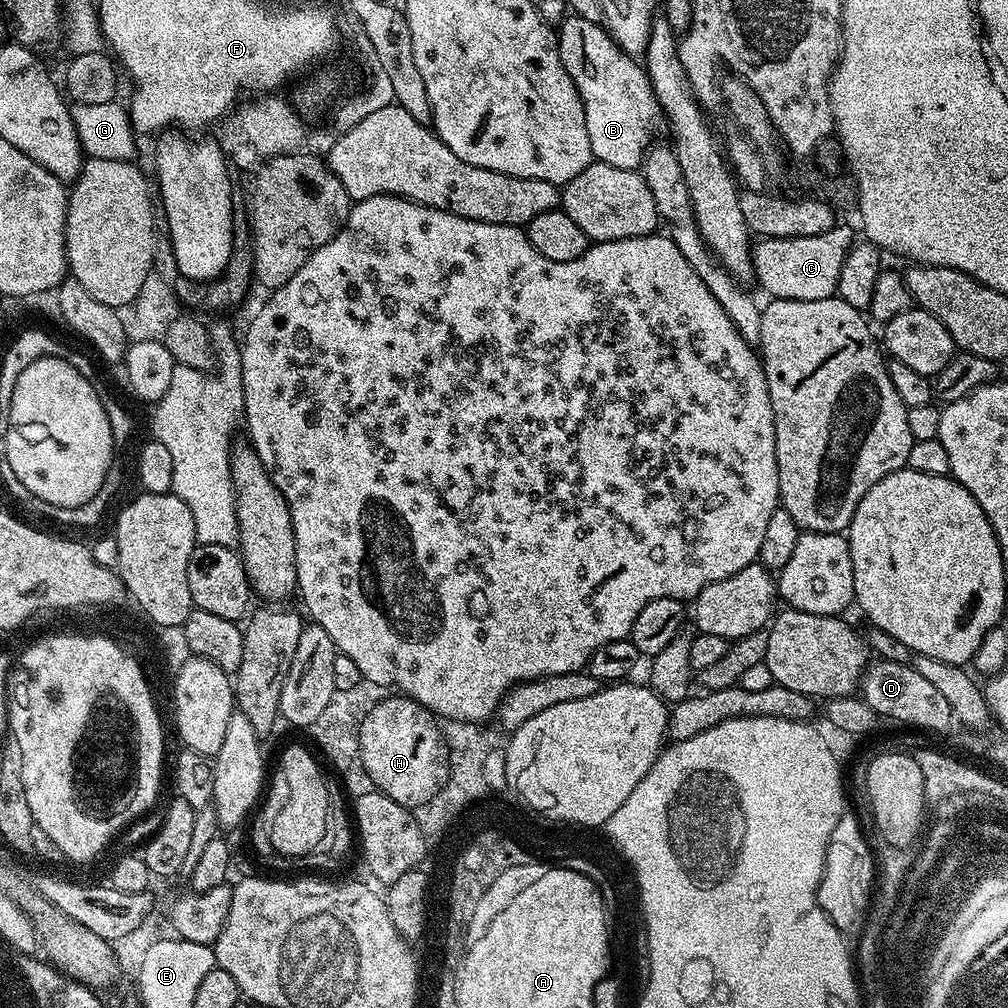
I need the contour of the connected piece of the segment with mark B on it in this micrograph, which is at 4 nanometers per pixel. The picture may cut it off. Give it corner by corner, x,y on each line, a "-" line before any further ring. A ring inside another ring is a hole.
575,14
565,15
558,25
556,45
562,66
566,74
570,74
570,82
578,90
578,98
582,98
582,110
586,110
586,134
590,134
590,150
593,157
601,164
618,166
622,170
636,170
644,163
644,153
653,143
652,135
656,127
661,127
662,113
656,95
648,81
645,69
639,59
626,55
612,40
603,23
587,21

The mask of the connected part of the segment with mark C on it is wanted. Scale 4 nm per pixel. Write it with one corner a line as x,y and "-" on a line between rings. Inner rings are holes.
834,227
814,237
774,237
757,239
752,249
752,271
760,283
777,300
814,302
836,295
842,262
852,248
854,237
848,228

